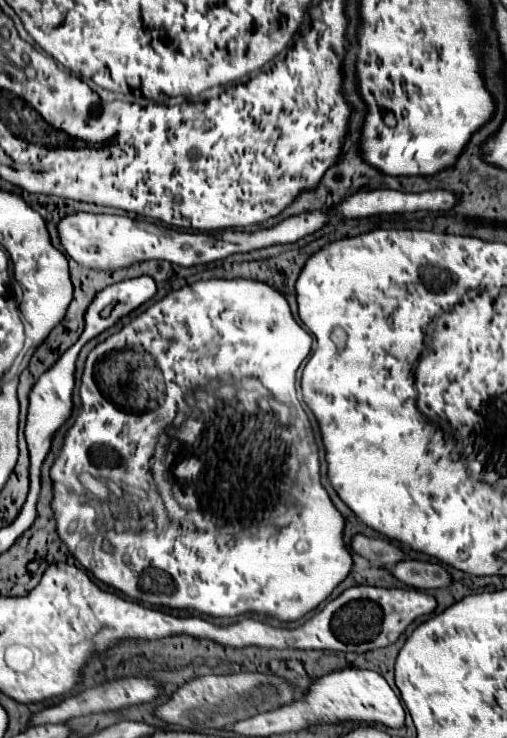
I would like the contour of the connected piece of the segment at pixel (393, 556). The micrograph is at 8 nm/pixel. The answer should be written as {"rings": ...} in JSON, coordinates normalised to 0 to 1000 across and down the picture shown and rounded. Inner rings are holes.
{"rings":[[[708,724],[708,726],[700,726],[692,740],[704,751],[712,751],[716,756],[724,756],[728,762],[748,764],[748,767],[779,770],[787,762],[803,759],[803,753],[791,743],[783,743],[771,734],[751,732],[751,729],[724,729],[724,726]]]}

